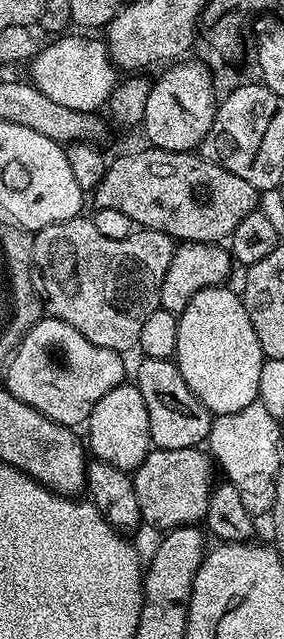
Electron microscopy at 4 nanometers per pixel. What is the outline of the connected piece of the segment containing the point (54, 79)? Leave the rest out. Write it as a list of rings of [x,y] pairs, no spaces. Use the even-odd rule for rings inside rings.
[[[59,34],[49,40],[51,43],[31,61],[28,79],[44,97],[56,101],[56,105],[94,113],[99,110],[97,107],[105,108],[109,104],[110,94],[120,82],[120,71],[101,38],[70,34]]]

